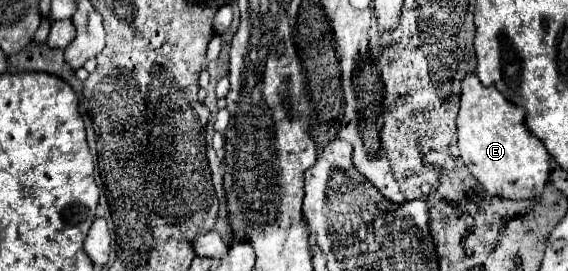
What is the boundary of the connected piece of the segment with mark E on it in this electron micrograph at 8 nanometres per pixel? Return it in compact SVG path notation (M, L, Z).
M477 75L463 79L463 95L457 117L459 151L463 163L481 183L485 193L505 199L539 201L551 173L551 157L545 145L533 137L523 123L523 109L513 107L495 91L495 87L481 87Z

